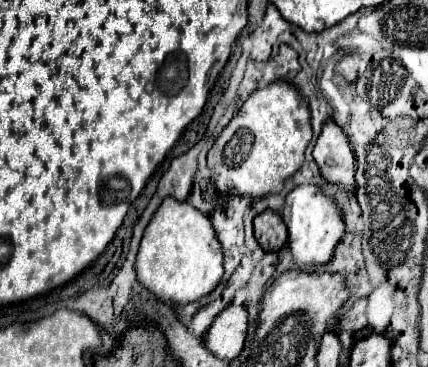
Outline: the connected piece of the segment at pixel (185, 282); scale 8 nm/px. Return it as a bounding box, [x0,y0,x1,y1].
[135,198,223,306]

